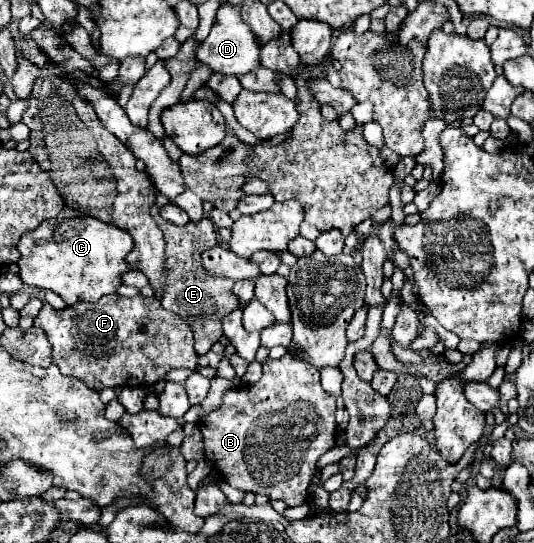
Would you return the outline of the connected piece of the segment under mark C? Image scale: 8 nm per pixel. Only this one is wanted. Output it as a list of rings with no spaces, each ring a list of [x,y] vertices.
[[[64,208],[58,218],[44,222],[38,230],[20,238],[20,278],[28,286],[56,292],[68,306],[80,300],[98,302],[106,294],[116,294],[122,286],[122,274],[132,268],[126,262],[132,246],[134,242],[124,230],[80,214],[78,210]]]

